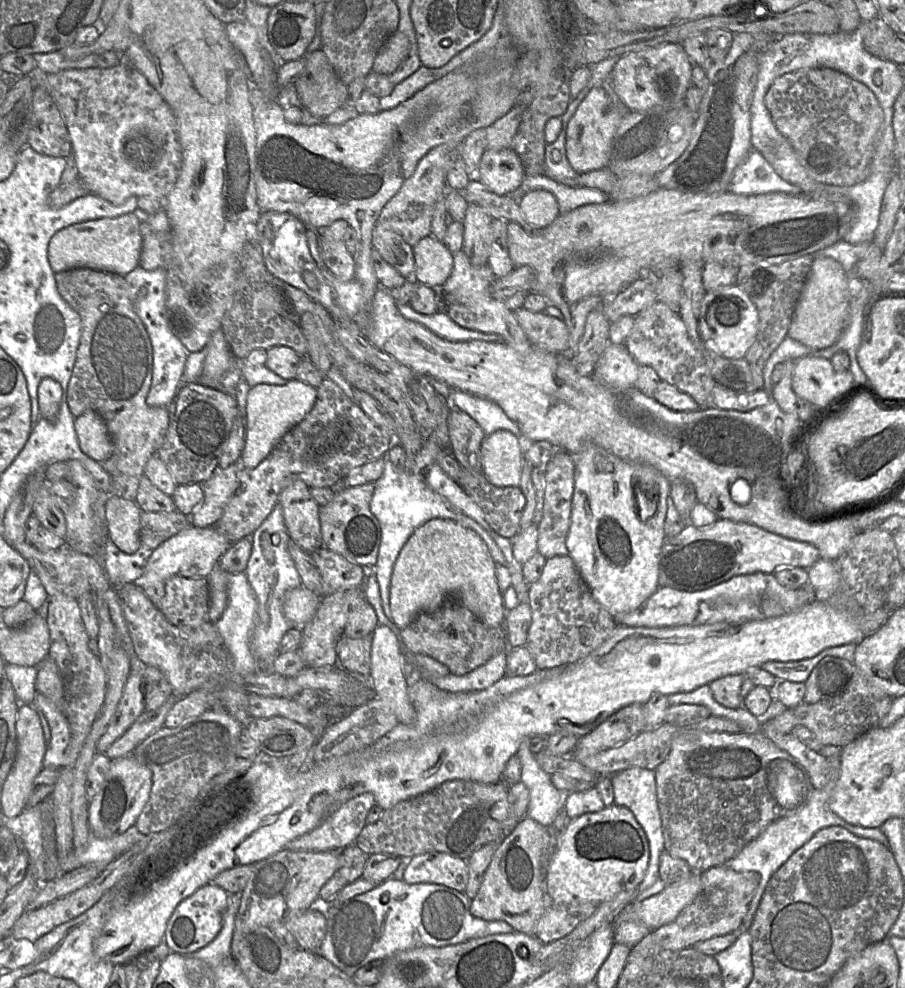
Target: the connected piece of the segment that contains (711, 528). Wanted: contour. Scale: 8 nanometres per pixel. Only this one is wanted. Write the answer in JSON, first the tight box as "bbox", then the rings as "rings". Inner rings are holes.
{"bbox":[658,519,820,591],"rings":[[[718,519],[704,527],[687,524],[679,535],[665,537],[660,554],[658,583],[659,587],[700,591],[739,575],[774,574],[783,567],[808,569],[820,559],[818,549],[811,544],[782,537],[750,523]]]}

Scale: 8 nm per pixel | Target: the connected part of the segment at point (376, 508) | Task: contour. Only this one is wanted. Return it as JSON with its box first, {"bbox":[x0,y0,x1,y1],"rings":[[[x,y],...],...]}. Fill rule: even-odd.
{"bbox":[370,453,507,618],"rings":[[[387,453],[382,457],[384,458],[384,470],[381,477],[374,482],[375,489],[370,508],[381,527],[381,542],[377,561],[374,565],[374,575],[379,584],[381,605],[387,618],[391,618],[389,593],[395,562],[415,529],[429,520],[449,519],[464,527],[471,528],[486,543],[495,566],[507,565],[503,553],[489,533],[475,520],[453,507],[443,496],[431,489],[425,481],[424,475],[415,475],[408,469],[397,468]]]}

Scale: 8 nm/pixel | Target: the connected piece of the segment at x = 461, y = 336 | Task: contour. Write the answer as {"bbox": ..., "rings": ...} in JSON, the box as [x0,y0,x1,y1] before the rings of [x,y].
{"bbox":[399,304,502,342],"rings":[[[399,304],[400,313],[413,322],[419,323],[441,338],[452,342],[467,342],[481,340],[486,342],[501,342],[502,337],[495,333],[484,333],[470,330],[454,322],[446,311],[424,315],[415,311],[410,304]]]}

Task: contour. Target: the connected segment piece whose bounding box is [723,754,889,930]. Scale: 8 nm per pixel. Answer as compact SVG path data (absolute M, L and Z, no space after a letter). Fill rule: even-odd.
M840 754L838 756L831 756L827 759L829 762L828 782L825 784L824 788L815 789L809 802L798 813L793 816L781 818L770 824L759 837L745 846L736 857L723 864L737 872L754 871L760 875L758 887L742 922L743 930L750 929L755 913L772 875L796 850L806 844L820 829L829 826L841 826L860 838L875 840L889 847L888 838L880 828L867 828L849 824L830 810L829 798L840 775Z

